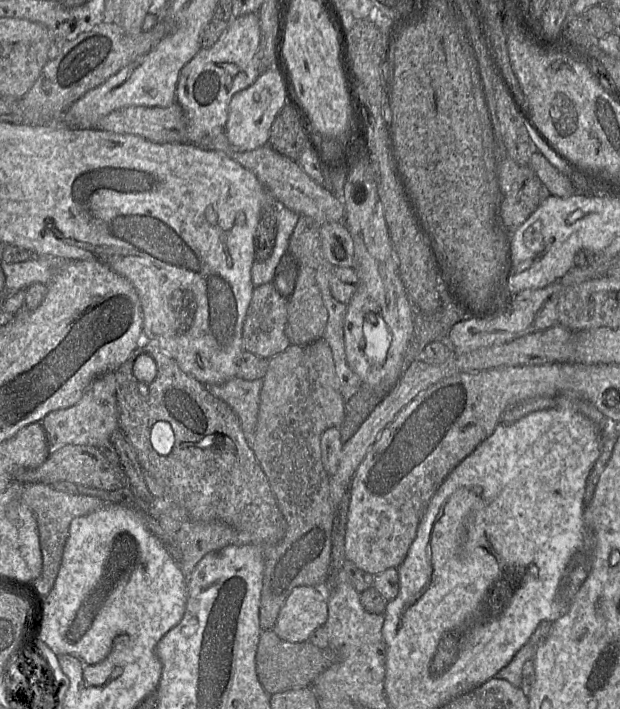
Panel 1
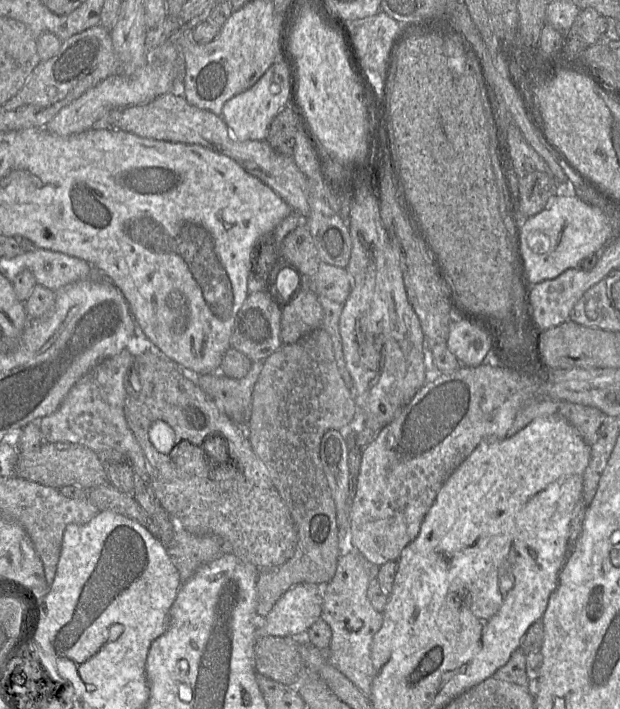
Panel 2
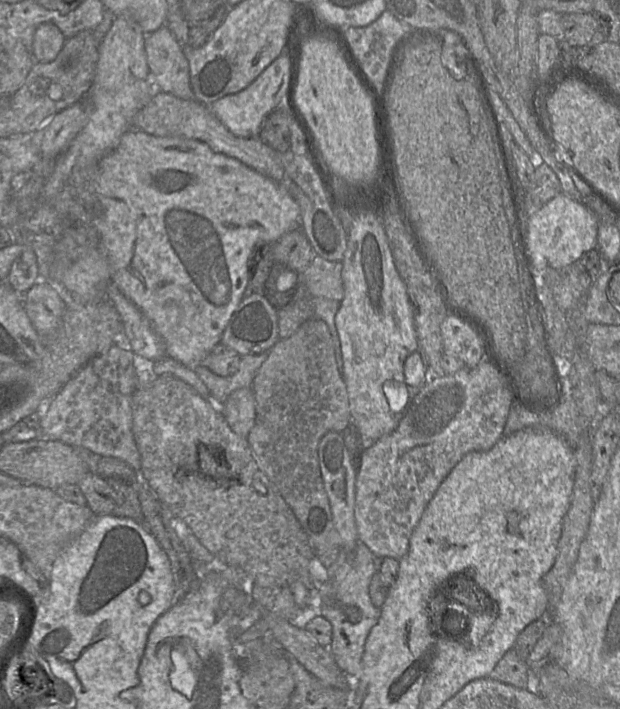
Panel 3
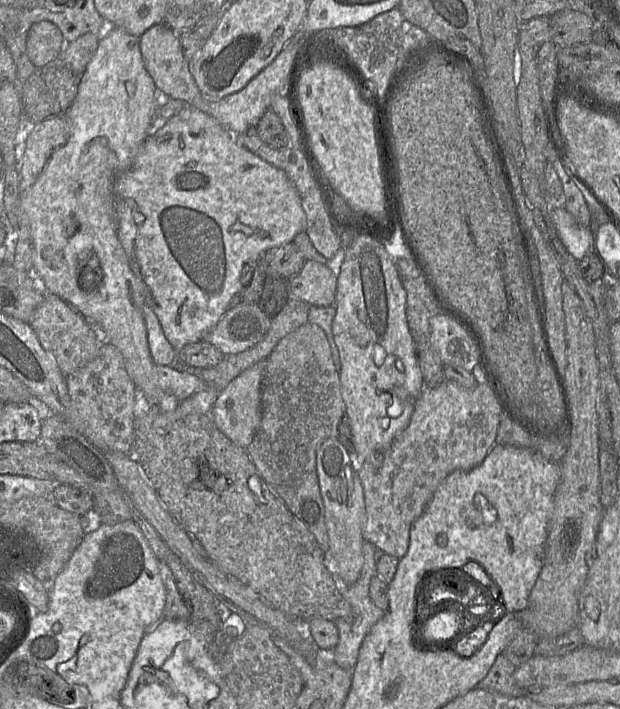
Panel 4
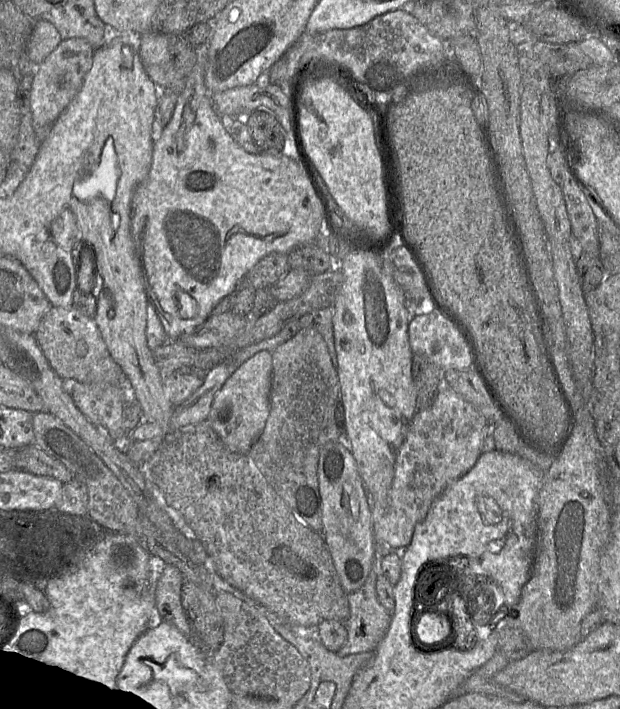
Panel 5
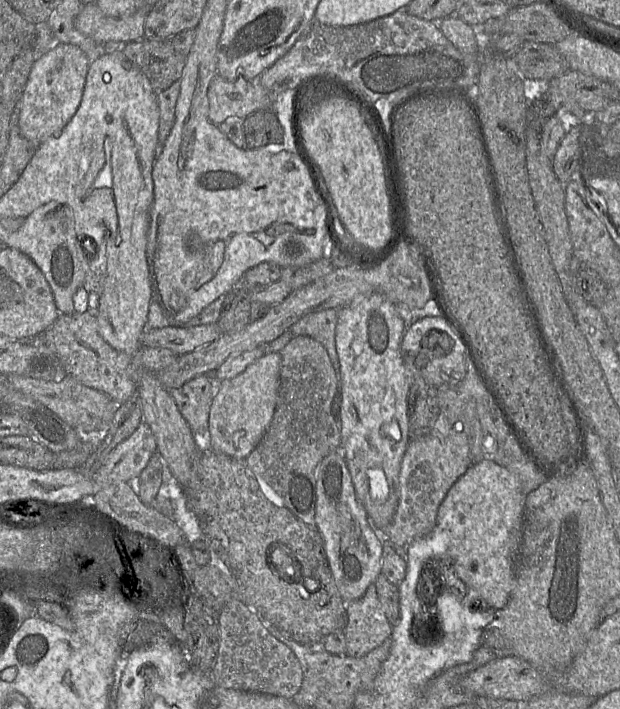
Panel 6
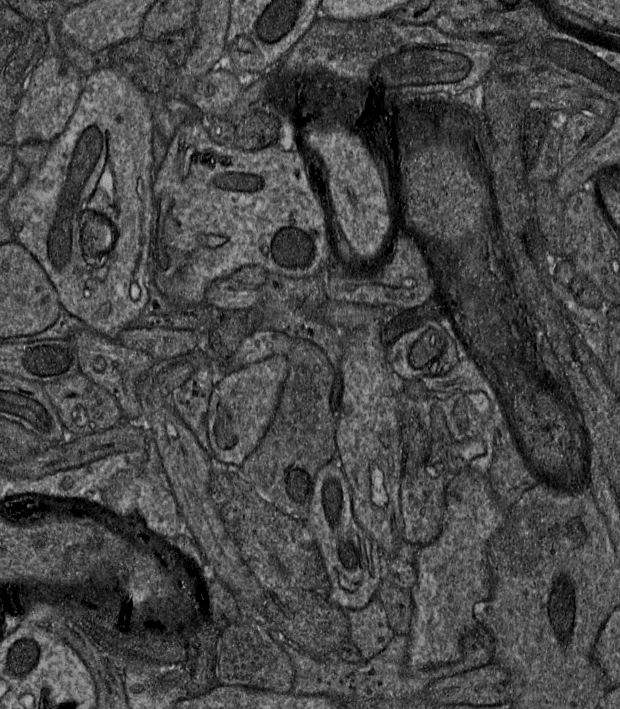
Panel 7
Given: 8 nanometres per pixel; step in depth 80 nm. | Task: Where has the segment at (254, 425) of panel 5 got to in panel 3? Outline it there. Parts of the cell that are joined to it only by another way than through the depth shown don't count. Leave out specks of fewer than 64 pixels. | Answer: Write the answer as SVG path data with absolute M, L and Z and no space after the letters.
M252 387L240 388L232 392L220 410L230 428L241 437L247 438L256 418Z

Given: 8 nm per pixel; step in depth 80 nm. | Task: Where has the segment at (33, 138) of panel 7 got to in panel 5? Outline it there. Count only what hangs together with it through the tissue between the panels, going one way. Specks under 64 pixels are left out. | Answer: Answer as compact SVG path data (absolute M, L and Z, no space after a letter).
M84 38L62 40L57 48L35 68L30 92L32 123L35 130L49 129L80 91L91 69L95 48Z

